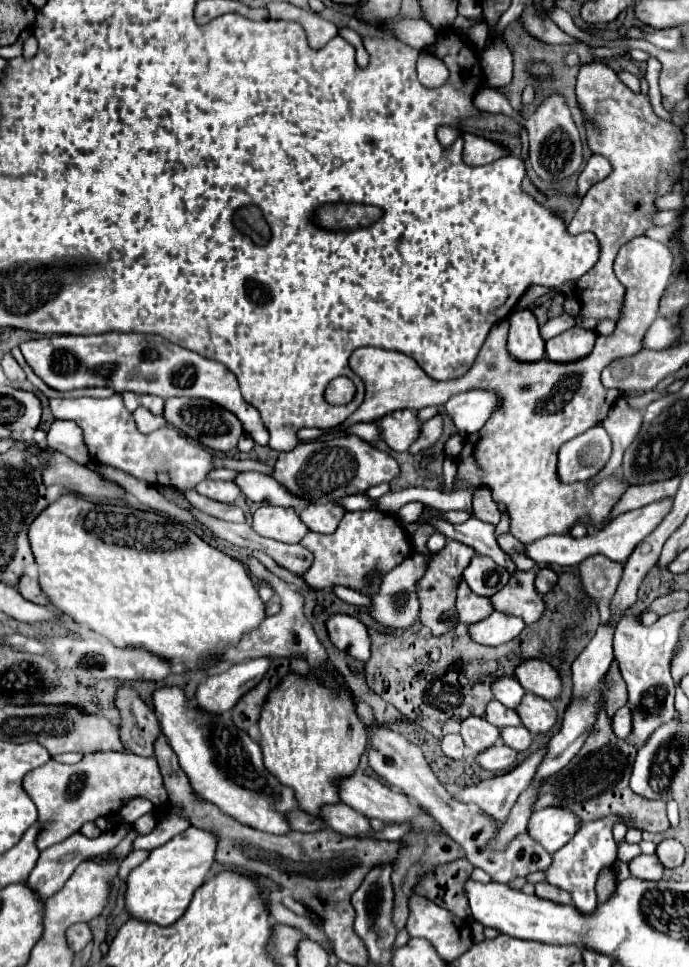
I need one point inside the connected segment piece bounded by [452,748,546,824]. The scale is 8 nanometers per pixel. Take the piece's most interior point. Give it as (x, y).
(495, 796)

